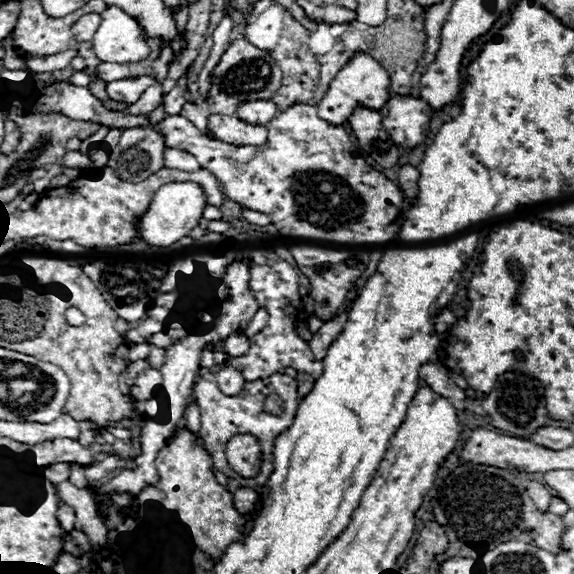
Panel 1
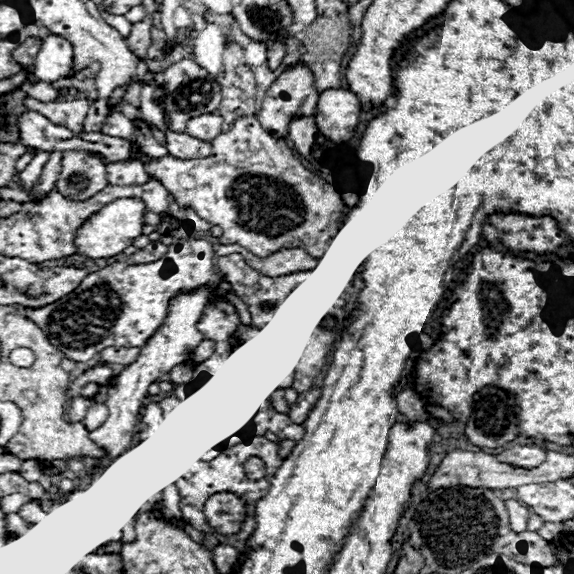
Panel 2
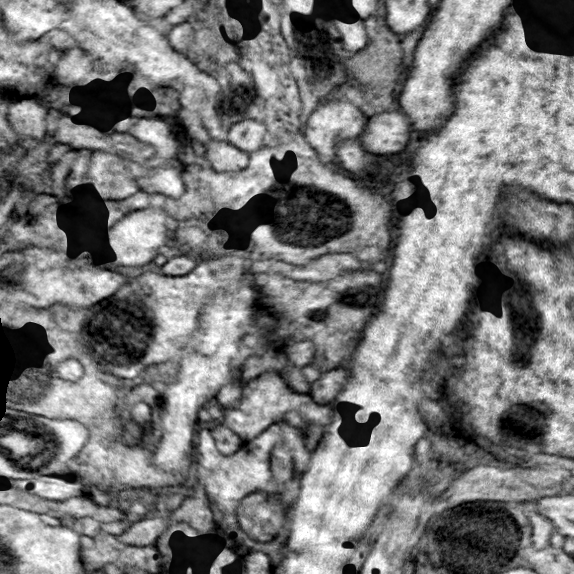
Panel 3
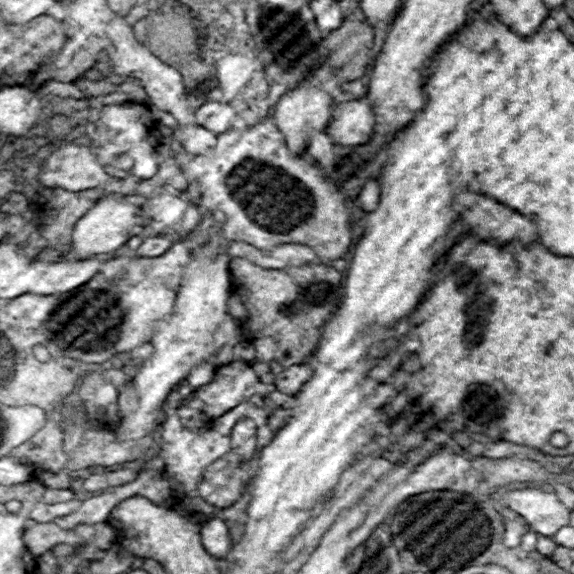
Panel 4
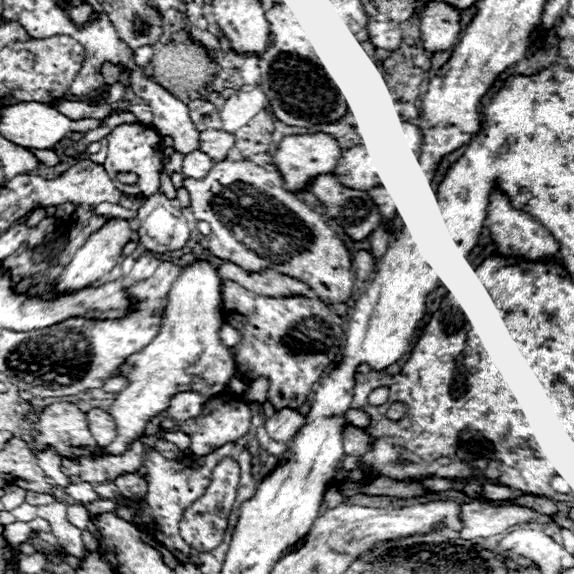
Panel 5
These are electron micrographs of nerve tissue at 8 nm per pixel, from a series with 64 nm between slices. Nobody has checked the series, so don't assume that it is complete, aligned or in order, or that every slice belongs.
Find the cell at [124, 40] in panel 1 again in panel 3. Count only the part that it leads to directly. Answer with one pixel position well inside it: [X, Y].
[76, 63]

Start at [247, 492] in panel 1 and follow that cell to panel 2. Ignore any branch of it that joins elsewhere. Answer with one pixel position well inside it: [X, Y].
[225, 557]

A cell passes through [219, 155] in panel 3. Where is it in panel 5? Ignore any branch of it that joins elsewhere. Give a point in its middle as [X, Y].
[196, 165]

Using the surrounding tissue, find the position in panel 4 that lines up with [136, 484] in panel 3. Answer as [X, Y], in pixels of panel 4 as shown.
[90, 463]

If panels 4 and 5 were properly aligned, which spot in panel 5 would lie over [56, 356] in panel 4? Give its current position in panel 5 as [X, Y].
[18, 390]

